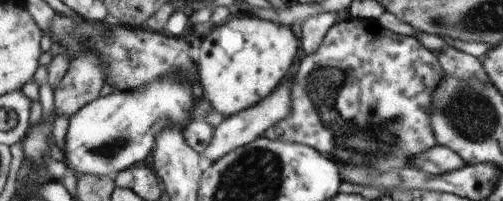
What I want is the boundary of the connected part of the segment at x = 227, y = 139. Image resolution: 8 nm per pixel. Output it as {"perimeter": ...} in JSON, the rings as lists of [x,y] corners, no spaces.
{"perimeter":[[[290,79],[282,82],[282,86],[278,86],[276,90],[272,90],[266,98],[262,98],[260,102],[245,108],[238,112],[237,115],[224,118],[224,120],[214,130],[214,136],[210,146],[206,148],[206,152],[202,155],[205,159],[205,165],[215,163],[217,160],[224,158],[229,152],[236,150],[238,147],[244,146],[252,142],[255,138],[262,137],[264,130],[276,122],[280,122],[290,112],[290,95],[291,84]]]}

